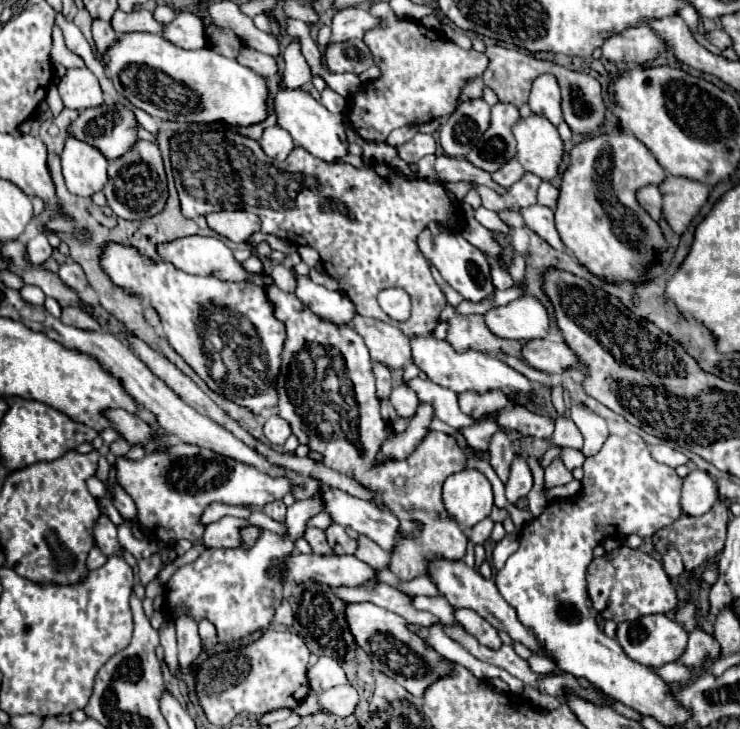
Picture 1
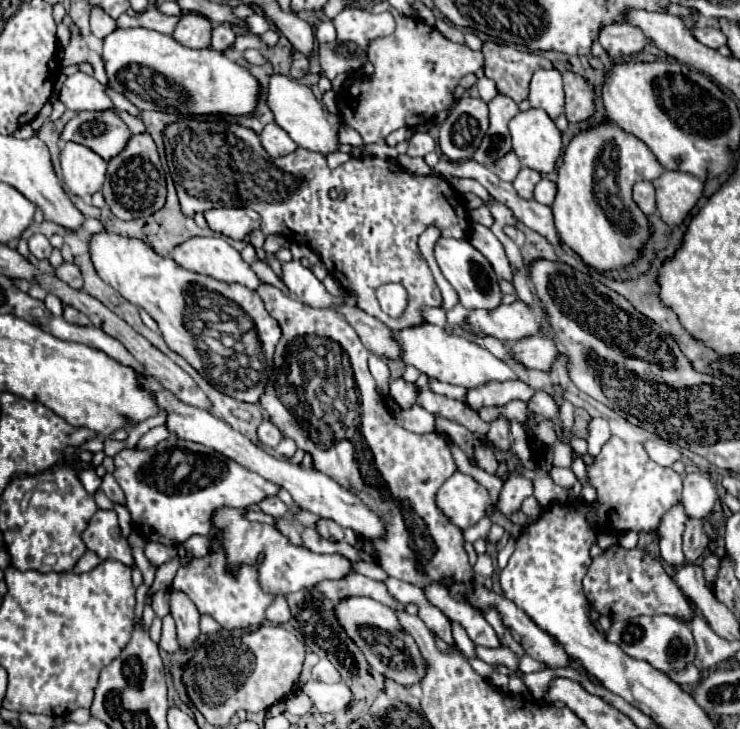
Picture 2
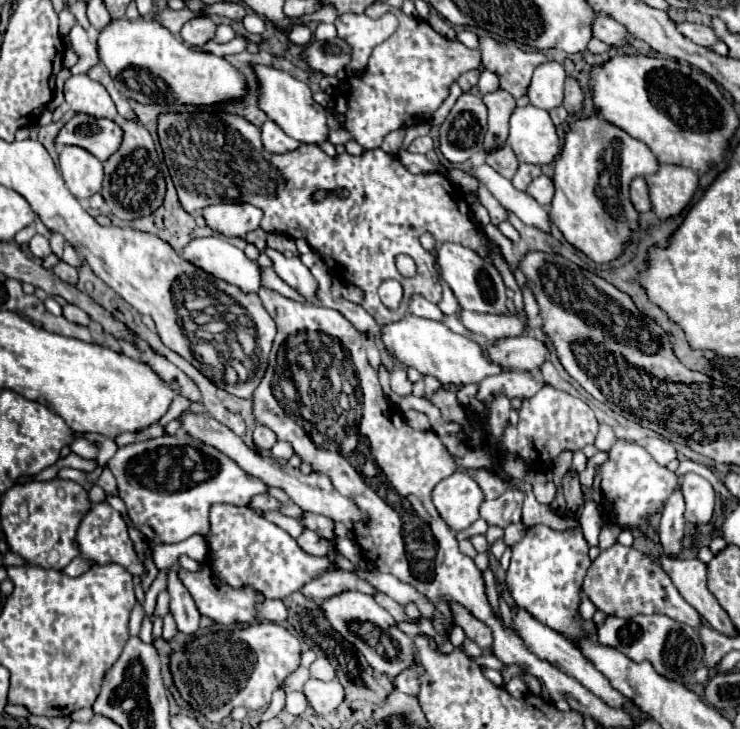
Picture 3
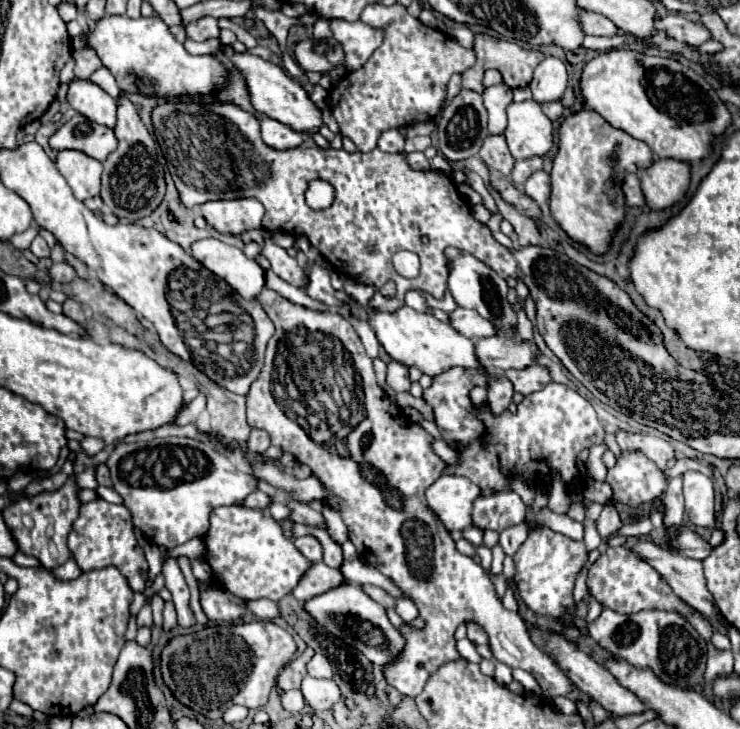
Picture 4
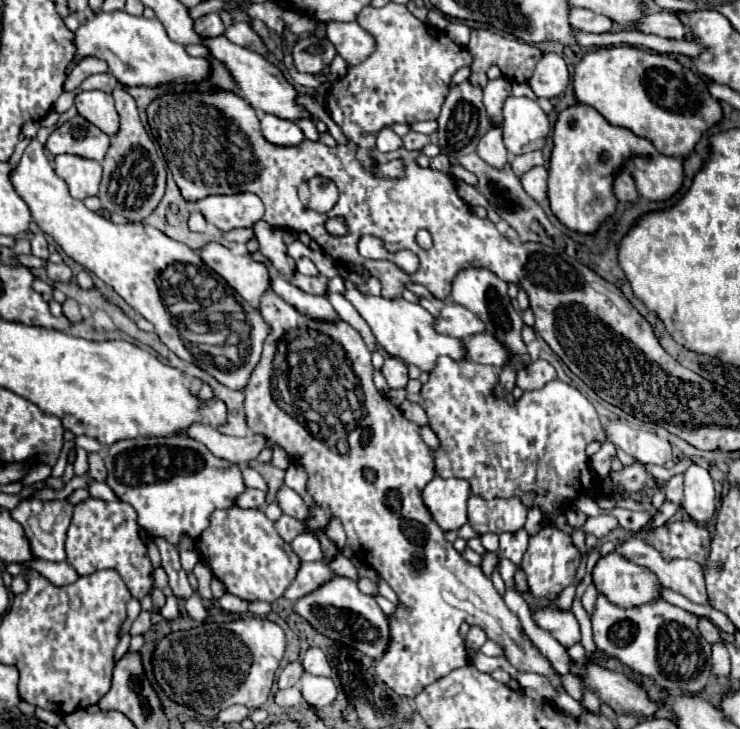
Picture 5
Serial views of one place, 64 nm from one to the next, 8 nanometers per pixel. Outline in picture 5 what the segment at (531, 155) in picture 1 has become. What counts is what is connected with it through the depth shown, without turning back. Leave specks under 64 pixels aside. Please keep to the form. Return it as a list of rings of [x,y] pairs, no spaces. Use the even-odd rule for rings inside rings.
[[[510,96],[504,102],[504,144],[510,154],[542,150],[550,132],[550,120],[530,98]]]

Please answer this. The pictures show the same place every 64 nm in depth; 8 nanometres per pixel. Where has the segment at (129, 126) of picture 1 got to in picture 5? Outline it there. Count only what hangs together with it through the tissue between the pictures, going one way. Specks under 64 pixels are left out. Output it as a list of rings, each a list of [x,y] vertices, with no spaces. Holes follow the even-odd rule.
[[[74,116],[60,128],[56,128],[48,138],[48,152],[56,154],[76,154],[82,158],[92,158],[102,162],[110,146],[110,136],[100,128],[94,128],[86,118]]]

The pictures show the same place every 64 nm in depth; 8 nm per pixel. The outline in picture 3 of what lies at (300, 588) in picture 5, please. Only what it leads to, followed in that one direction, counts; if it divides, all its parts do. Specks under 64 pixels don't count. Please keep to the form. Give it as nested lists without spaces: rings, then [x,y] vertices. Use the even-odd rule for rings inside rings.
[[[346,570],[326,572],[302,588],[302,592],[314,600],[326,600],[326,598],[336,596],[338,592],[346,592],[346,590],[358,590],[358,592],[370,594],[370,596],[374,596],[374,592],[378,592],[372,584],[362,580],[358,574],[352,574]]]

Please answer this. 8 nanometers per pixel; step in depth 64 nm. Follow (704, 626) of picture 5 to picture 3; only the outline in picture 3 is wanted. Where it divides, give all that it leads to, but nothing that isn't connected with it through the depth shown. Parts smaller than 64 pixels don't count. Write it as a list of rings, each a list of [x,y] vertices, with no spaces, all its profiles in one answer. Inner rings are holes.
[[[614,544],[600,552],[588,568],[582,588],[592,604],[608,616],[630,618],[636,614],[666,614],[682,624],[690,624],[692,628],[700,626],[700,614],[680,596],[666,572],[650,556],[638,552],[636,548]]]

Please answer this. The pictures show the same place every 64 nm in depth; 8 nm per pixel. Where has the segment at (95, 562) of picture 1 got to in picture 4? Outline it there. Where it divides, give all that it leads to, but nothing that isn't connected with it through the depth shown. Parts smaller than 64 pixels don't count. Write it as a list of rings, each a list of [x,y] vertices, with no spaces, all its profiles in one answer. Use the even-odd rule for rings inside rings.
[[[70,558],[66,564],[62,564],[60,568],[52,570],[52,574],[54,574],[56,578],[62,578],[62,580],[74,580],[74,578],[78,578],[78,576],[82,574],[82,570],[78,568],[76,560],[72,560],[72,558]]]

